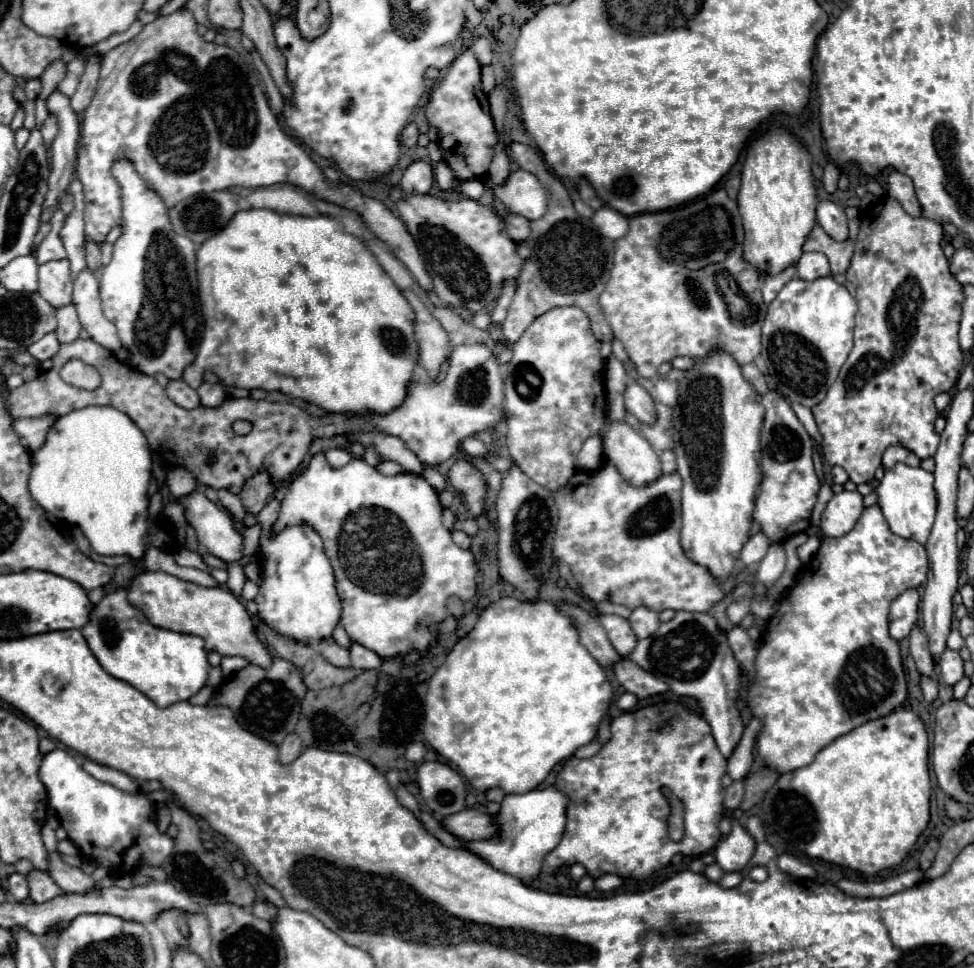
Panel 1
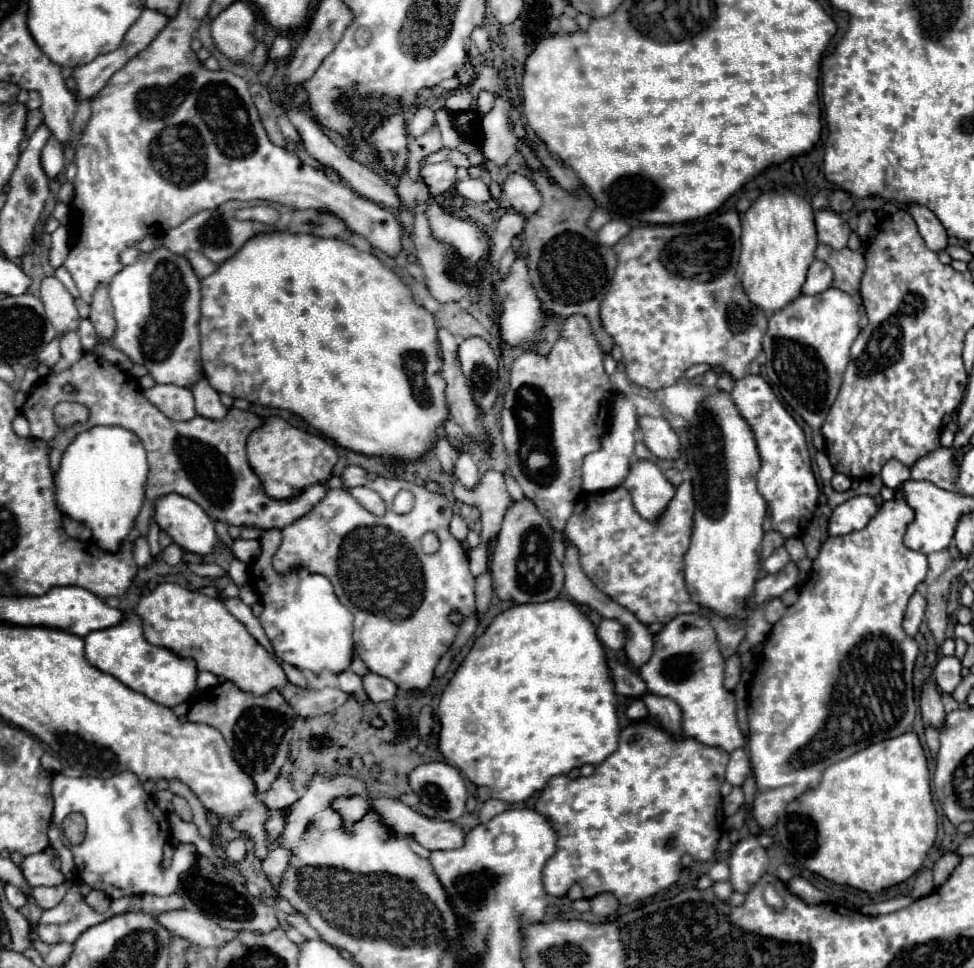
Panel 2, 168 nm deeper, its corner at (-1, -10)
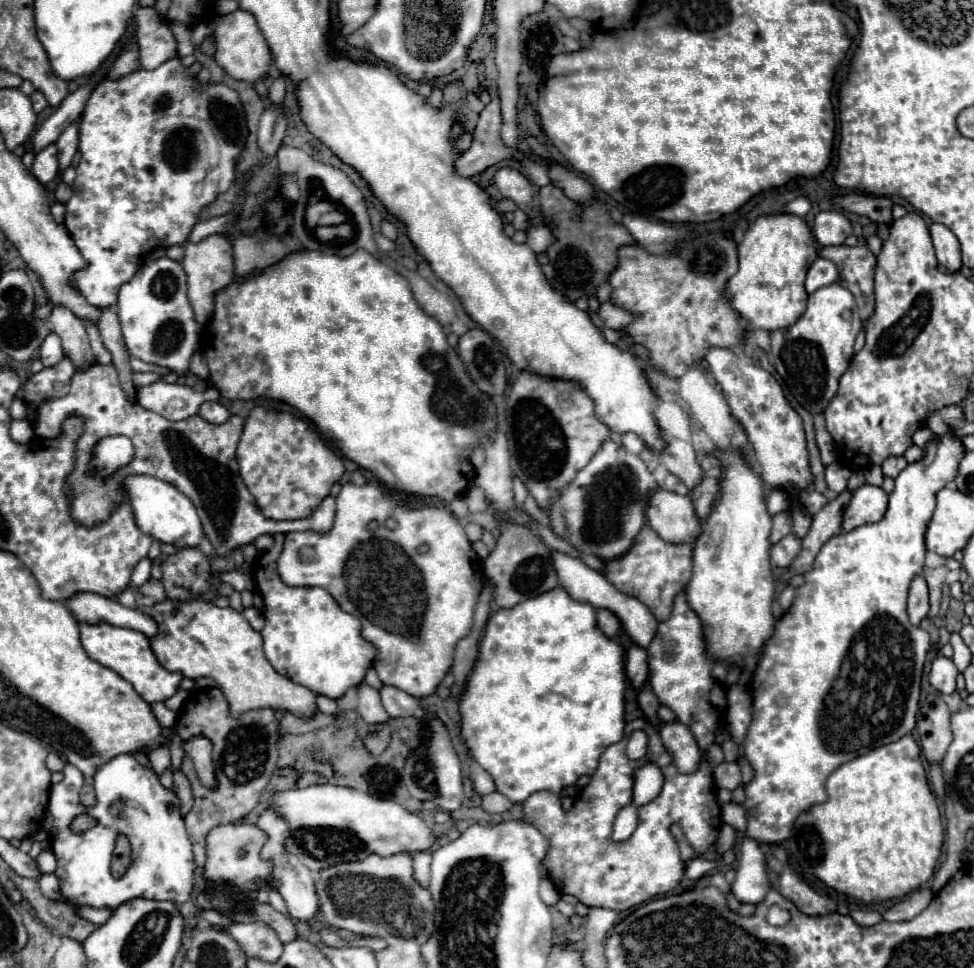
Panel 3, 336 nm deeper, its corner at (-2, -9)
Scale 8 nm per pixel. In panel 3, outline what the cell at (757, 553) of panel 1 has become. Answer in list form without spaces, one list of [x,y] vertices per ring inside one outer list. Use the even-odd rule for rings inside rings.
[[[788,510],[772,516],[772,544],[780,542],[786,534],[792,532],[792,514]]]

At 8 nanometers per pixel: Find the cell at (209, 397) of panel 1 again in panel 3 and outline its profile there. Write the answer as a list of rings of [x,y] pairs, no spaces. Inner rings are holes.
[[[204,402],[198,410],[198,416],[210,424],[224,424],[230,418],[228,410],[218,402]]]

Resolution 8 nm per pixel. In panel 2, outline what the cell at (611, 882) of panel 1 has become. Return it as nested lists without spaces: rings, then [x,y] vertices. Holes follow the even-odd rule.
[[[601,893],[601,895],[595,895],[591,899],[591,911],[599,917],[609,917],[617,911],[619,907],[619,901],[615,895],[609,895],[609,893]]]

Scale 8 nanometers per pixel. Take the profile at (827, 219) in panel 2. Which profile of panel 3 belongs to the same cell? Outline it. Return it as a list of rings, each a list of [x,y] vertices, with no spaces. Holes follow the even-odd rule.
[[[826,210],[816,214],[814,236],[822,246],[840,246],[850,234],[852,234],[852,224],[844,214],[836,210]]]

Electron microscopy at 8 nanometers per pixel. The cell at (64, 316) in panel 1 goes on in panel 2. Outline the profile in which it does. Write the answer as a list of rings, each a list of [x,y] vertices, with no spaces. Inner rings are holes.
[[[65,331],[59,341],[61,341],[61,361],[51,367],[51,373],[59,373],[59,371],[71,367],[85,353],[77,331]]]

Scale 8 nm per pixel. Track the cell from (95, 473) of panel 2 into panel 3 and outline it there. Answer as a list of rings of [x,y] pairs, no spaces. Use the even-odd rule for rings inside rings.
[[[112,436],[104,438],[96,444],[94,456],[92,456],[92,468],[102,476],[110,476],[120,466],[128,464],[132,460],[134,448],[132,442],[126,436]]]

